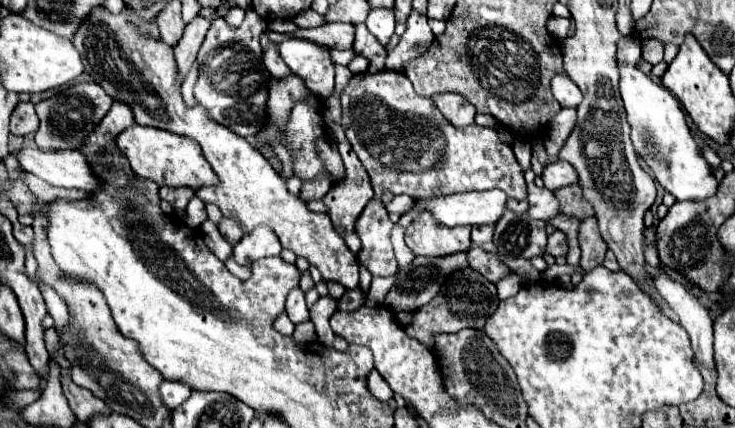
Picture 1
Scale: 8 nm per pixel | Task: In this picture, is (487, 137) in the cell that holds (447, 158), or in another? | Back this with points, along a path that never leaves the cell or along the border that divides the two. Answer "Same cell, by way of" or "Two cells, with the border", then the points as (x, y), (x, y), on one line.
Same cell, by way of (449, 151)

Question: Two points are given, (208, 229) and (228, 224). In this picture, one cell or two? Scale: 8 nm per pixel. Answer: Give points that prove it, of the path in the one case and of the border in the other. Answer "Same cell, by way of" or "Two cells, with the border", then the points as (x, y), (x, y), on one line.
Two cells, with the border (218, 226), (221, 236), (234, 247)

